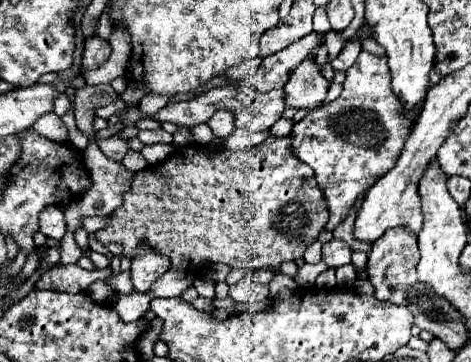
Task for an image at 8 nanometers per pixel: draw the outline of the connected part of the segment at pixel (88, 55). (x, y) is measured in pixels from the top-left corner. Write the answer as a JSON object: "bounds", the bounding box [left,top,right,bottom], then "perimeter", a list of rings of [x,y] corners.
{"bounds":[81,37,111,71],"perimeter":[[[89,37],[85,39],[85,49],[83,49],[83,59],[81,59],[81,69],[83,71],[91,71],[101,67],[107,57],[111,55],[111,47],[107,41],[103,41],[101,37]]]}

